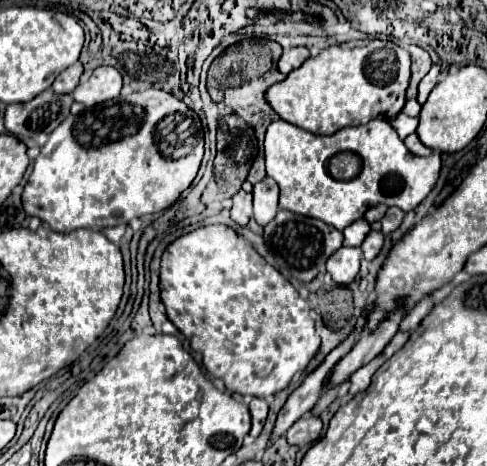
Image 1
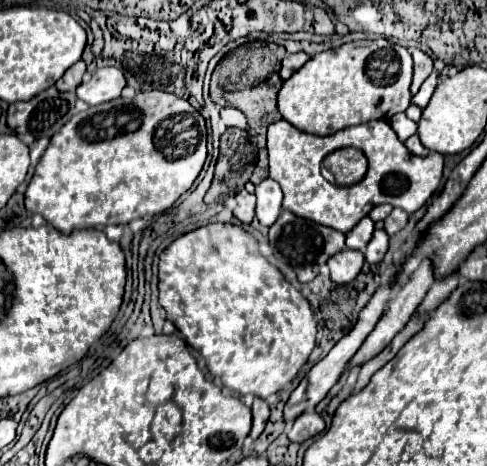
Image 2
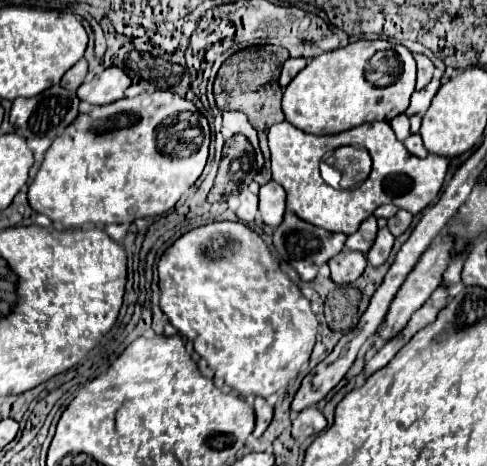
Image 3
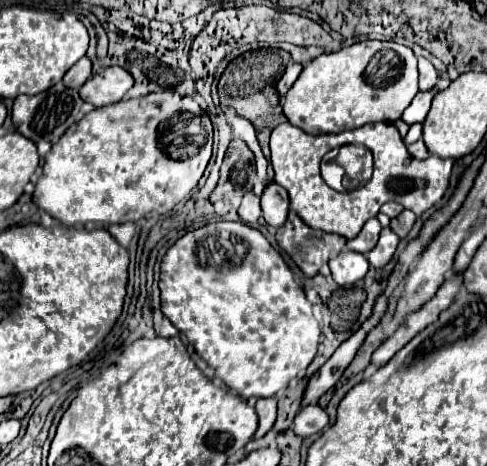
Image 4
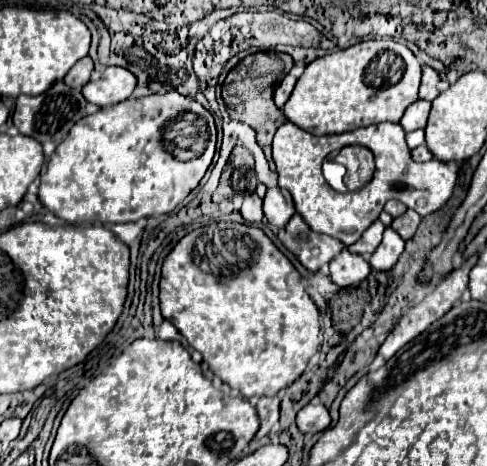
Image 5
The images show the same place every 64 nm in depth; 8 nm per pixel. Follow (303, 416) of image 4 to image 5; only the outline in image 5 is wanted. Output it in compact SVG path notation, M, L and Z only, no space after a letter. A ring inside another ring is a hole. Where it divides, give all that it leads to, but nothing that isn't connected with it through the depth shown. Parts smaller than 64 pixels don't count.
M314 398L312 402L308 402L296 416L296 426L302 434L308 432L322 432L330 426L330 414L328 410Z

